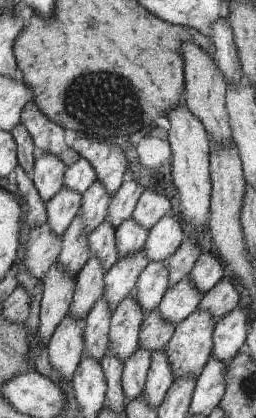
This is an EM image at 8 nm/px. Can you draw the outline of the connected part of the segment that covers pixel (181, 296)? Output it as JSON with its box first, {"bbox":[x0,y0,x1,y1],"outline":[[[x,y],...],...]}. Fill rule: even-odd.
{"bbox":[158,277,204,325],"outline":[[[188,277],[183,278],[166,290],[158,306],[159,312],[165,322],[178,325],[199,308],[203,297],[204,293],[199,292]]]}

